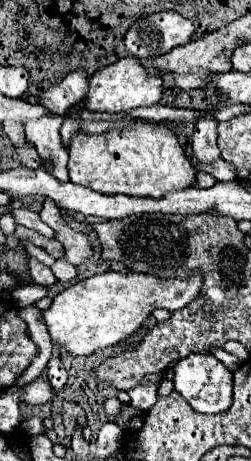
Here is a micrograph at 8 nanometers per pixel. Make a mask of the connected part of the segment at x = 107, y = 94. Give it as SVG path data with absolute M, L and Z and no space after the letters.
M128 56L128 58L122 58L98 72L94 72L88 80L88 94L84 98L84 104L90 112L110 112L110 114L118 114L118 112L130 112L134 108L140 108L140 106L152 106L160 100L162 96L162 80L160 76L150 76L144 66Z

